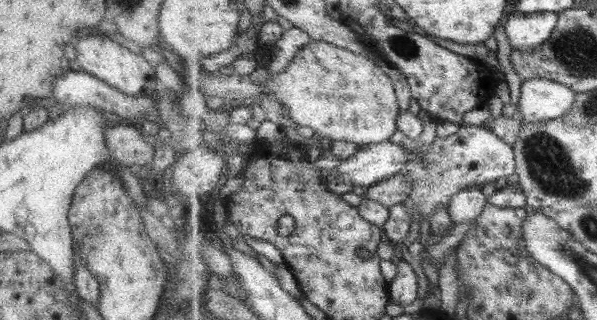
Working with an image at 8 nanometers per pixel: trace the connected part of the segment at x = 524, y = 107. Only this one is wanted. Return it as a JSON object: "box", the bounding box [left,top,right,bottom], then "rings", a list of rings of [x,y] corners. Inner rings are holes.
{"box":[519,78,577,123],"rings":[[[534,78],[523,82],[519,117],[523,123],[549,122],[565,117],[577,102],[577,93],[554,79]]]}

